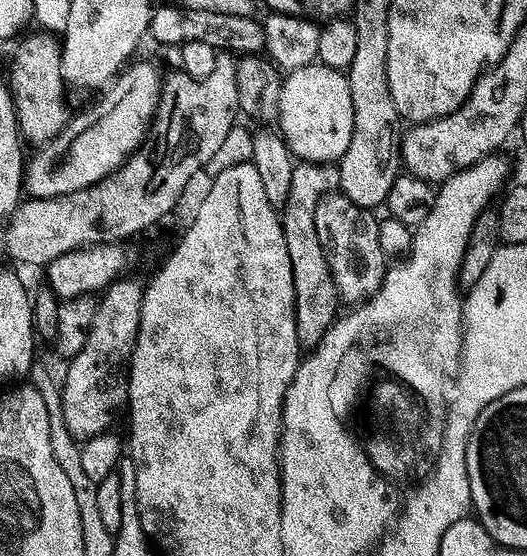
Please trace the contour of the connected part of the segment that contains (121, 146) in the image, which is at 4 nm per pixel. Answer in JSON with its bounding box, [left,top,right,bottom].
[22,61,163,198]

